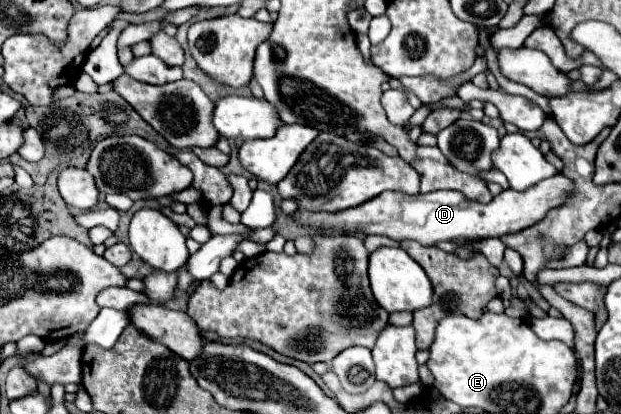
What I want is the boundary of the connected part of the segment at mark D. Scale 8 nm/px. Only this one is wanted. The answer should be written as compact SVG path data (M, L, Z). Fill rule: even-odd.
M555 174L543 182L529 186L523 192L503 190L489 204L471 202L461 192L437 190L429 194L407 196L401 192L383 192L381 196L345 212L305 212L297 210L295 218L301 224L317 228L339 228L349 234L381 234L393 240L417 240L423 246L433 246L443 240L457 238L501 238L511 232L519 232L543 220L551 208L563 206L573 192L573 180L563 174Z

